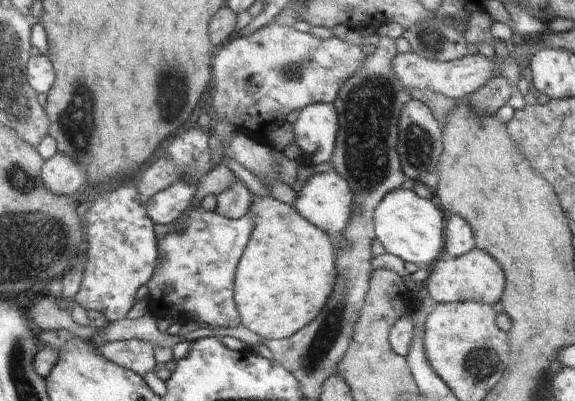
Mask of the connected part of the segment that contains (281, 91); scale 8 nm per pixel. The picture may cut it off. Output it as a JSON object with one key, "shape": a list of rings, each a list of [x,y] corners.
{"shape":[[[265,25],[249,35],[233,39],[223,47],[212,63],[212,76],[215,82],[213,90],[215,119],[231,125],[235,133],[243,133],[259,142],[267,142],[280,126],[303,107],[314,103],[333,103],[343,87],[343,83],[361,69],[363,61],[367,61],[368,53],[362,47],[331,37],[317,39],[311,33],[303,33],[291,26]]]}

